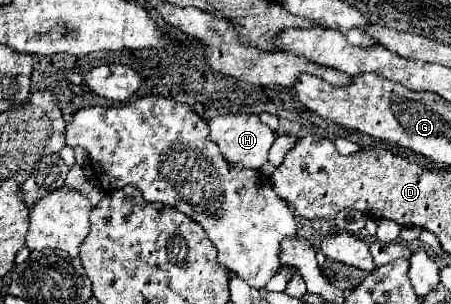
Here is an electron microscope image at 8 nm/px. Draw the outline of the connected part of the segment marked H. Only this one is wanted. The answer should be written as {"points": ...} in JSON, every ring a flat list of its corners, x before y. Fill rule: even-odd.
{"points":[[226,113,226,115,216,115,208,119,210,127,210,137,220,145,220,151,228,157,232,163,242,163,248,169,260,169,266,163,268,149,272,147,276,133,260,121,258,115,250,113]]}

